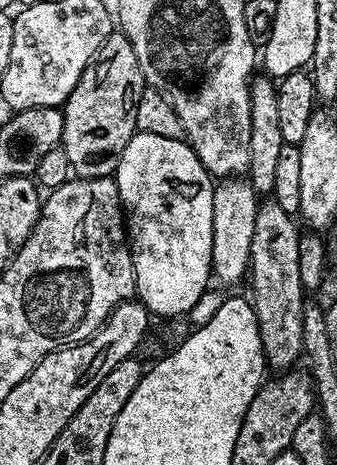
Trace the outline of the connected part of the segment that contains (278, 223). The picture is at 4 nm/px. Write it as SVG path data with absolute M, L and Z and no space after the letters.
M269 196L257 207L255 236L251 236L247 282L253 285L251 301L259 324L261 343L268 369L285 372L306 345L304 305L296 295L299 280L299 244L302 231L297 230L294 215L283 212L277 199Z

